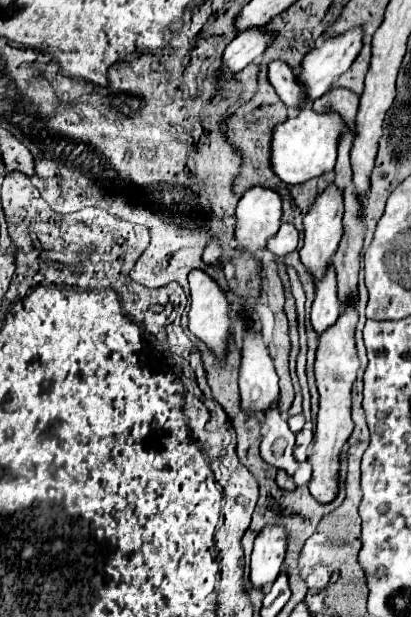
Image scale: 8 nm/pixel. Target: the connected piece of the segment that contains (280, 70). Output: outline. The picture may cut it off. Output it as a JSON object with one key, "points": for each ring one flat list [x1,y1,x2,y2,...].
{"points":[[283,60,269,62,269,66,267,66,267,80,271,82,271,86,275,88,277,96,289,108,291,114,299,112,307,104,303,88,297,84,293,70]]}

